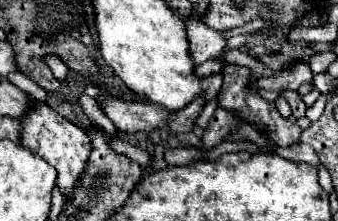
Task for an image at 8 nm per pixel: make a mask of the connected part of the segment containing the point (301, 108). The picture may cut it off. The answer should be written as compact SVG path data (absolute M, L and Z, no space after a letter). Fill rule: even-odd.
M282 90L282 92L280 92L280 96L290 104L292 114L294 114L296 118L302 118L302 116L304 116L304 112L306 112L306 104L304 104L304 100L302 100L302 96L300 96L298 92Z

